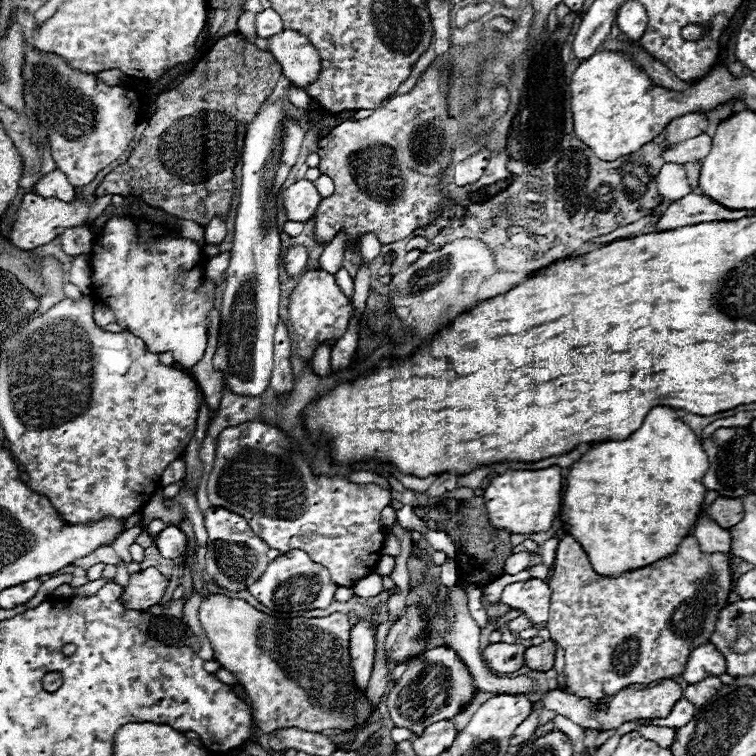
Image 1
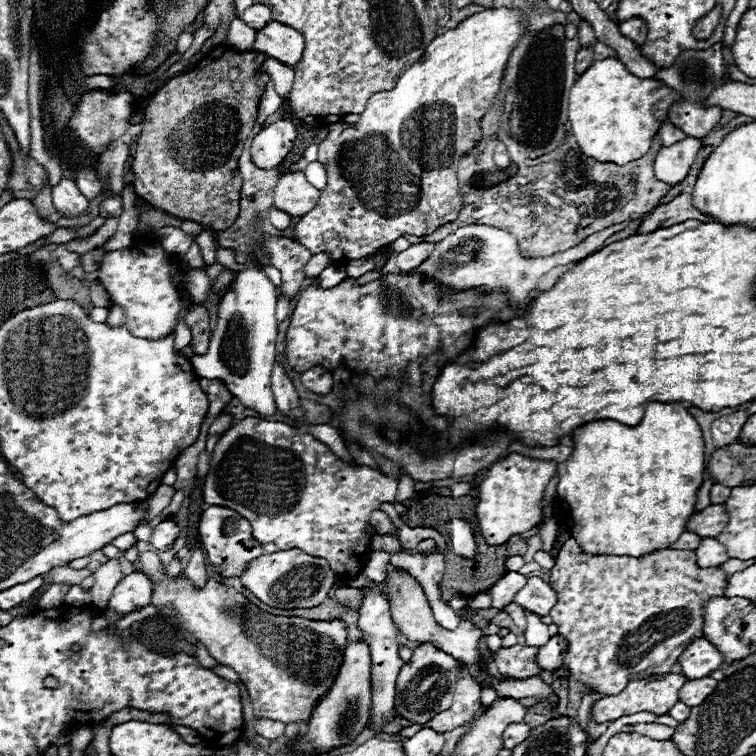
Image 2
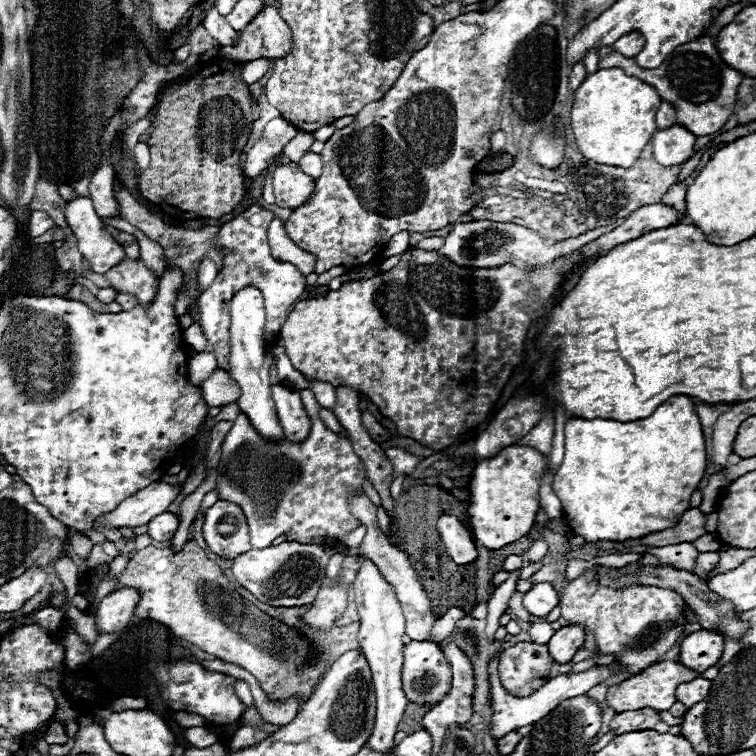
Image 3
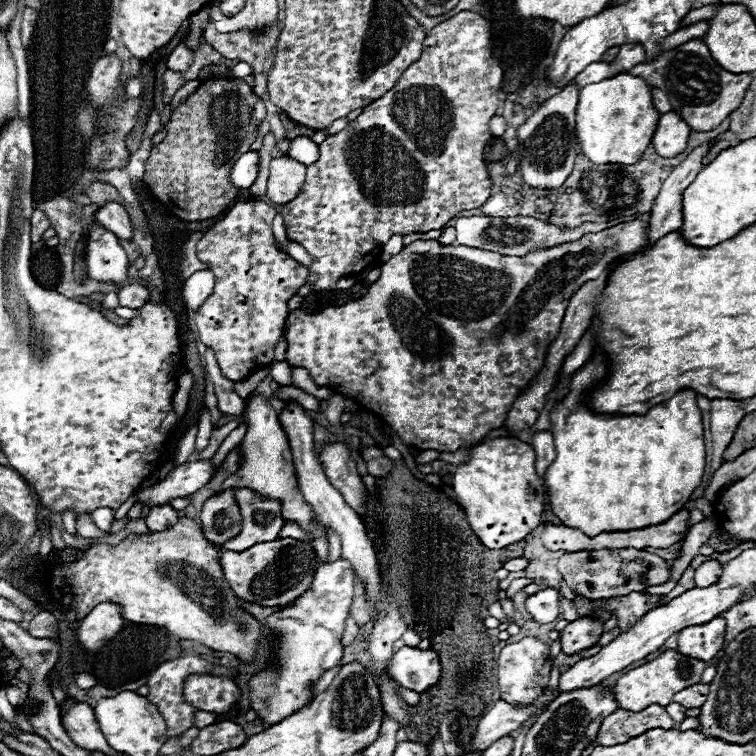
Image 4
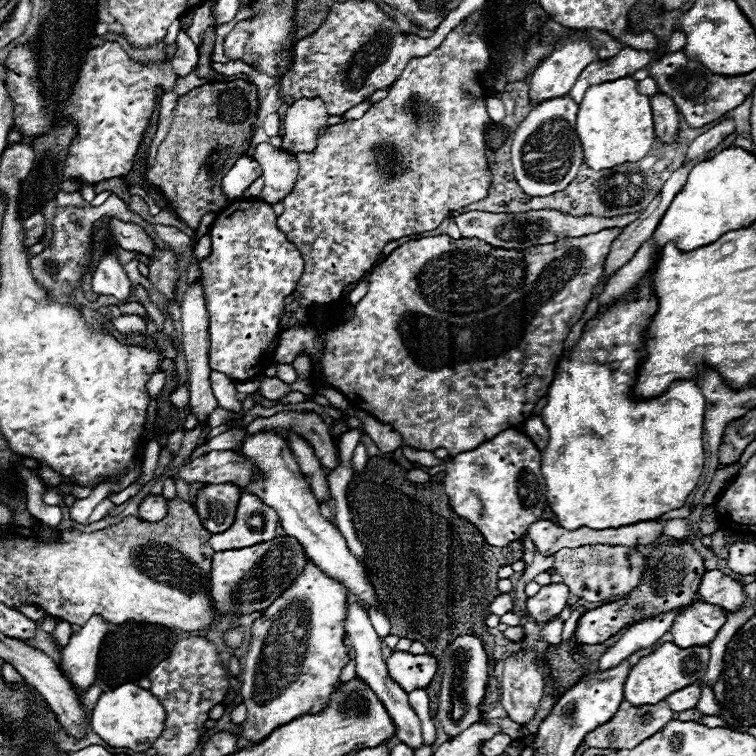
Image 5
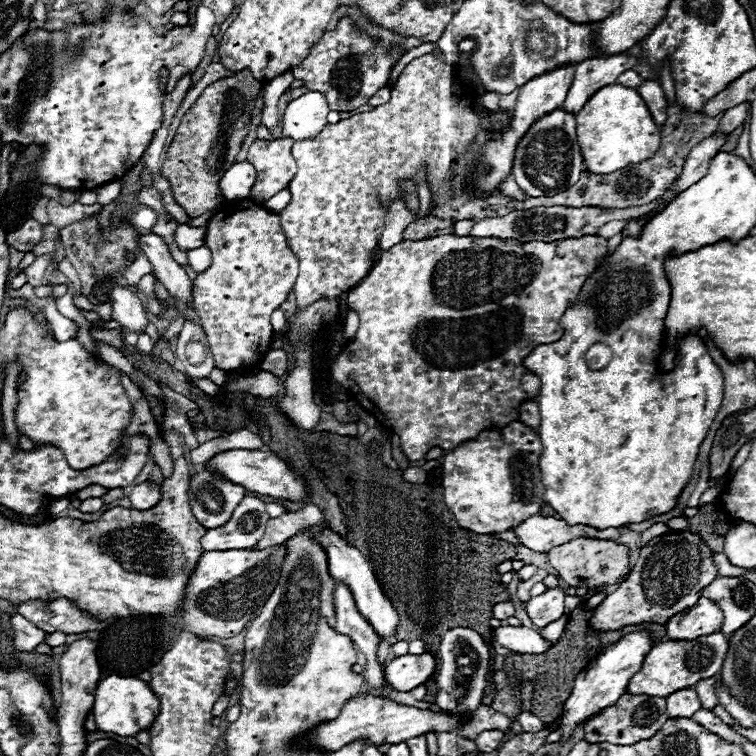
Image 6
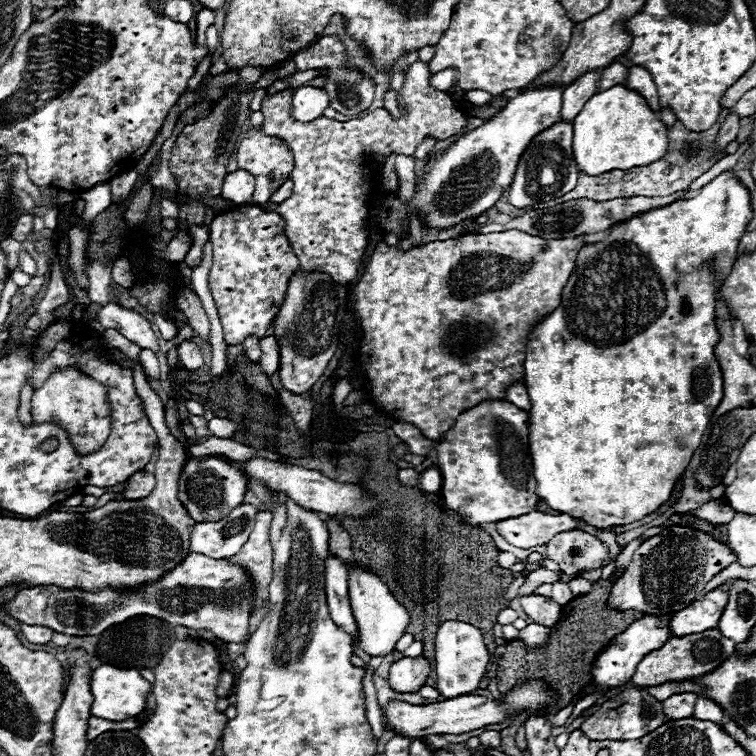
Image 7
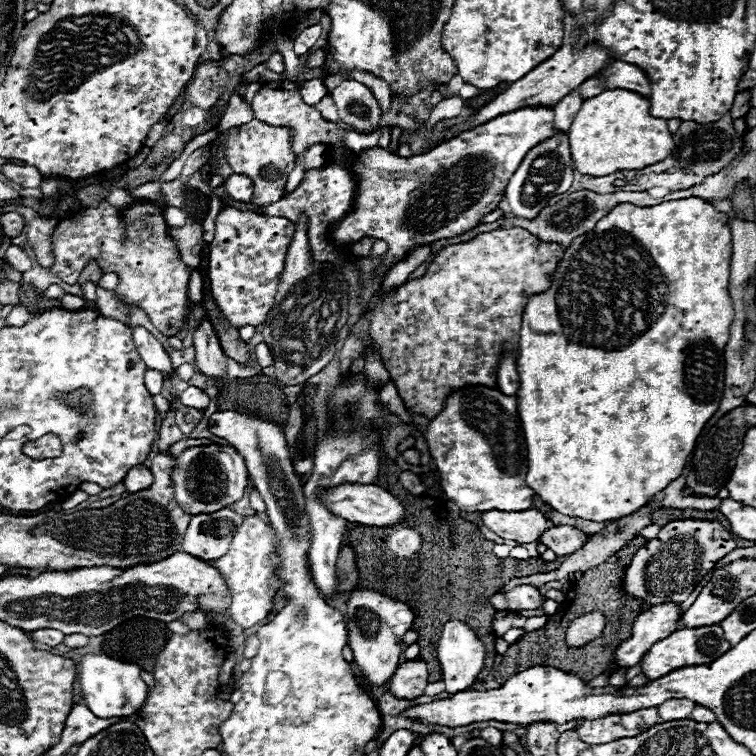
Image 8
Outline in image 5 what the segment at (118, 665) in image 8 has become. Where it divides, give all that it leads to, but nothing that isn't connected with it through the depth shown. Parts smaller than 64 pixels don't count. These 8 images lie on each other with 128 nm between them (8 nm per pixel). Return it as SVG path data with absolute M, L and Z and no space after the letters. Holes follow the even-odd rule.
M122 684L110 692L100 694L94 712L90 716L92 730L112 748L130 748L134 752L146 752L152 748L152 742L160 738L164 730L164 708L150 690L144 690L136 684Z

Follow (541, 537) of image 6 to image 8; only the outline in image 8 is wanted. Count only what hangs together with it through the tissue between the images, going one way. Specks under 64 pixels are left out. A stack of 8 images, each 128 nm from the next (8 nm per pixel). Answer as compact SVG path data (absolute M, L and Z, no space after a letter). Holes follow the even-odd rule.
M534 508L522 512L490 510L490 512L482 512L480 516L484 526L488 526L500 538L514 540L518 544L538 542L540 534L544 534L544 530L550 530L554 526L552 520L548 520L542 512Z

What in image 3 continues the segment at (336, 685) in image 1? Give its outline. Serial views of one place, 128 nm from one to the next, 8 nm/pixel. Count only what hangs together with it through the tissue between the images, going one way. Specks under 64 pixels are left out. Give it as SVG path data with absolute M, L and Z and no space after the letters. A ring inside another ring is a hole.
M188 540L180 554L172 554L172 548L156 546L140 550L130 558L114 590L124 586L138 588L142 594L136 606L138 618L162 622L176 636L196 644L200 650L248 670L260 682L270 702L284 702L290 696L306 702L326 672L326 654L316 654L308 638L300 636L296 628L258 610L240 594L238 598L228 594L230 580L194 540Z

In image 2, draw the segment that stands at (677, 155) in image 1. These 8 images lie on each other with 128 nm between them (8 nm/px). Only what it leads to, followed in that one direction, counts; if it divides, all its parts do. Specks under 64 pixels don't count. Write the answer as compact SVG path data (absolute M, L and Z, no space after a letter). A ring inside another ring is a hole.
M666 120L666 122L660 126L660 130L658 130L658 138L660 138L662 146L672 146L672 144L684 140L686 134L684 134L682 130L678 130L674 124L670 124L670 122Z

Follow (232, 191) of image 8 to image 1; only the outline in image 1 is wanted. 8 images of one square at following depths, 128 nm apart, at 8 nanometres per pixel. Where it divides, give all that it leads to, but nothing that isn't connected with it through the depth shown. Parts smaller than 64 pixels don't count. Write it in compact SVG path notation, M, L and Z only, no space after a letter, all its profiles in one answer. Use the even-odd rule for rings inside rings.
M276 102L276 104L270 104L270 106L262 106L260 112L256 114L256 118L252 122L248 122L246 126L246 138L244 138L244 152L242 152L242 186L240 186L240 210L242 214L236 216L236 222L234 222L234 248L232 248L232 260L230 260L230 266L228 270L224 272L226 274L226 282L224 282L224 296L222 296L222 328L220 328L220 336L222 340L218 342L218 350L216 350L216 356L214 356L214 366L218 370L224 372L224 378L226 378L226 384L236 392L236 394L242 394L242 396L258 396L262 394L266 388L268 388L268 382L270 382L270 372L272 372L272 338L274 338L274 328L276 328L276 322L278 322L278 302L280 302L280 256L282 256L282 242L280 242L280 228L278 228L278 222L276 222L276 204L278 204L278 198L280 198L280 188L282 184L288 180L288 174L290 174L290 168L294 166L298 154L300 154L300 148L302 148L302 142L304 142L304 130L300 128L300 124L280 124L284 120L290 120L284 110L282 110L282 102Z

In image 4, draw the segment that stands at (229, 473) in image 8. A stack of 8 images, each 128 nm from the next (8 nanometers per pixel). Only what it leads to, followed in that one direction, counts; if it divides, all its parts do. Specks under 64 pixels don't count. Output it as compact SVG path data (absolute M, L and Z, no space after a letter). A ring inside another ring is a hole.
M232 490L216 494L204 502L204 508L200 512L200 524L204 536L216 546L222 546L224 542L240 534L242 514Z

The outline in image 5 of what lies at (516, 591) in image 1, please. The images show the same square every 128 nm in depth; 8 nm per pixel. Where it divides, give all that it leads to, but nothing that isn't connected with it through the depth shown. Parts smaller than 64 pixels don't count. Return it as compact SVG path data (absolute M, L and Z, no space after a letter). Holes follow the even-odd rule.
M548 584L548 586L542 586L536 596L528 598L526 610L530 618L534 618L538 624L550 622L564 610L566 598L568 598L566 584Z

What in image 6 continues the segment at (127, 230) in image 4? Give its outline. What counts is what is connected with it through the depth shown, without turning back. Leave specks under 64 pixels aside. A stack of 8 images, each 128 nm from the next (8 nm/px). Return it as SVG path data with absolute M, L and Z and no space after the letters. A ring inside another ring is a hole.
M140 234L138 246L148 256L156 278L170 292L170 296L192 304L192 282L186 276L184 268L170 256L164 240L156 234Z

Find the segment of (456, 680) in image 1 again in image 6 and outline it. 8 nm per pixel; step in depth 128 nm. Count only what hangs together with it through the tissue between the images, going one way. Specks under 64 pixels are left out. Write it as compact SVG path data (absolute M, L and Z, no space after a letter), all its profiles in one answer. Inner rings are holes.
M428 652L418 656L406 654L386 664L384 676L394 690L410 692L412 688L428 682L428 678L434 674L434 668L436 668L436 658L432 654Z

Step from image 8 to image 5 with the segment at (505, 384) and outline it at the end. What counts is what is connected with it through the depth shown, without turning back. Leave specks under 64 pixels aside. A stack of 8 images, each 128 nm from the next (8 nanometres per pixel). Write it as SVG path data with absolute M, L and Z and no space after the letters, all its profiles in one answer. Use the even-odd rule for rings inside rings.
M530 416L524 426L526 436L536 444L538 450L544 450L548 446L548 428L544 426L540 416Z

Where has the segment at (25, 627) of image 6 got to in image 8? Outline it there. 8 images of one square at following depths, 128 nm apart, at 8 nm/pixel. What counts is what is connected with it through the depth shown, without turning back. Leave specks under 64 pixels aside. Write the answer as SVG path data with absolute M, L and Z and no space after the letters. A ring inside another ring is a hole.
M42 628L42 630L30 632L30 638L36 642L42 642L42 644L48 644L48 646L58 646L62 642L64 634L58 630L52 630L52 628Z

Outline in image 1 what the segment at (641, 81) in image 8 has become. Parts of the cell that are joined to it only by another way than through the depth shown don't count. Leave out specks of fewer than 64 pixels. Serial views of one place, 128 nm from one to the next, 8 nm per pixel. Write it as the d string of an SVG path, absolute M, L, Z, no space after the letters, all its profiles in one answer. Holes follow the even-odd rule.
M666 162L656 178L656 184L658 184L658 190L660 190L660 196L668 202L676 202L680 198L684 198L686 194L692 192L688 180L686 180L686 172L684 172L684 166L682 164L672 164L672 162Z

